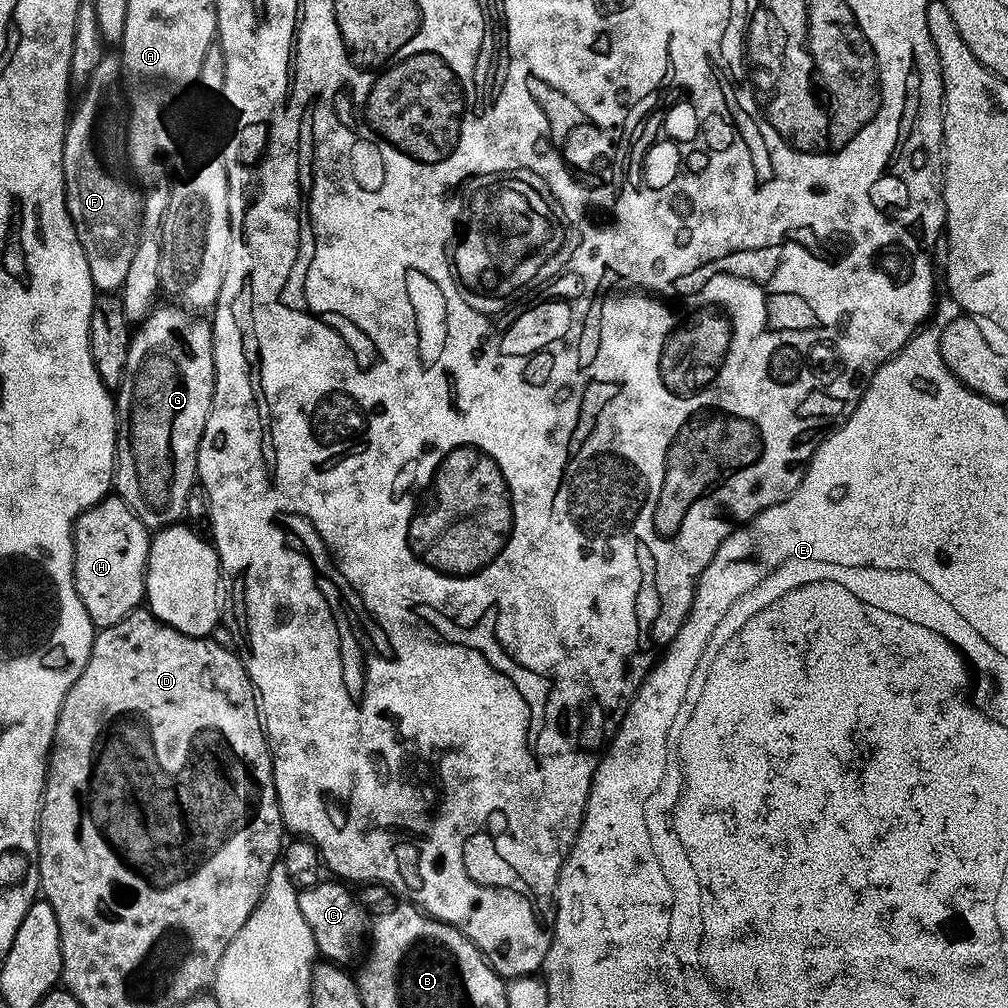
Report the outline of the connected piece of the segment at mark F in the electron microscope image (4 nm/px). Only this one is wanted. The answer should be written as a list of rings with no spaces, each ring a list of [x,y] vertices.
[[[105,55],[101,64],[94,70],[93,76],[89,78],[88,85],[83,89],[84,97],[80,105],[73,107],[70,112],[68,127],[64,129],[64,195],[68,201],[68,213],[76,227],[76,233],[80,239],[82,250],[86,254],[86,262],[90,270],[93,289],[104,294],[119,293],[120,288],[126,282],[126,274],[130,271],[130,261],[134,259],[134,250],[138,246],[140,227],[142,226],[142,208],[144,206],[144,188],[136,185],[132,172],[128,169],[128,128],[130,132],[130,104],[126,99],[125,89],[122,87],[122,65],[115,55]]]

